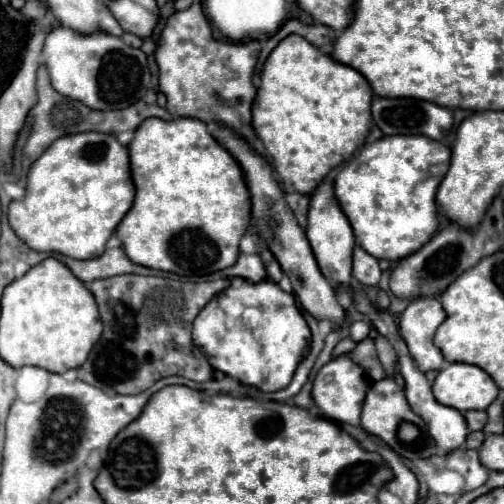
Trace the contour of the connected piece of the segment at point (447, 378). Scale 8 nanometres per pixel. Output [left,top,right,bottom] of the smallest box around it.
[433,363,499,411]

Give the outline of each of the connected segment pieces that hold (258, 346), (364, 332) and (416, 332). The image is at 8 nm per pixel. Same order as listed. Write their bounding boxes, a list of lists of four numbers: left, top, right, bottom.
[[193,279,311,393],[349,321,371,341],[399,299,447,371]]

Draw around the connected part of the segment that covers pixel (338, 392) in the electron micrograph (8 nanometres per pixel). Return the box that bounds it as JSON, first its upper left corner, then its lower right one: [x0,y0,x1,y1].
[313,355,369,425]

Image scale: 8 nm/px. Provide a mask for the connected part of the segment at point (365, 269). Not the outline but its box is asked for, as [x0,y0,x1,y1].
[353,245,381,285]

